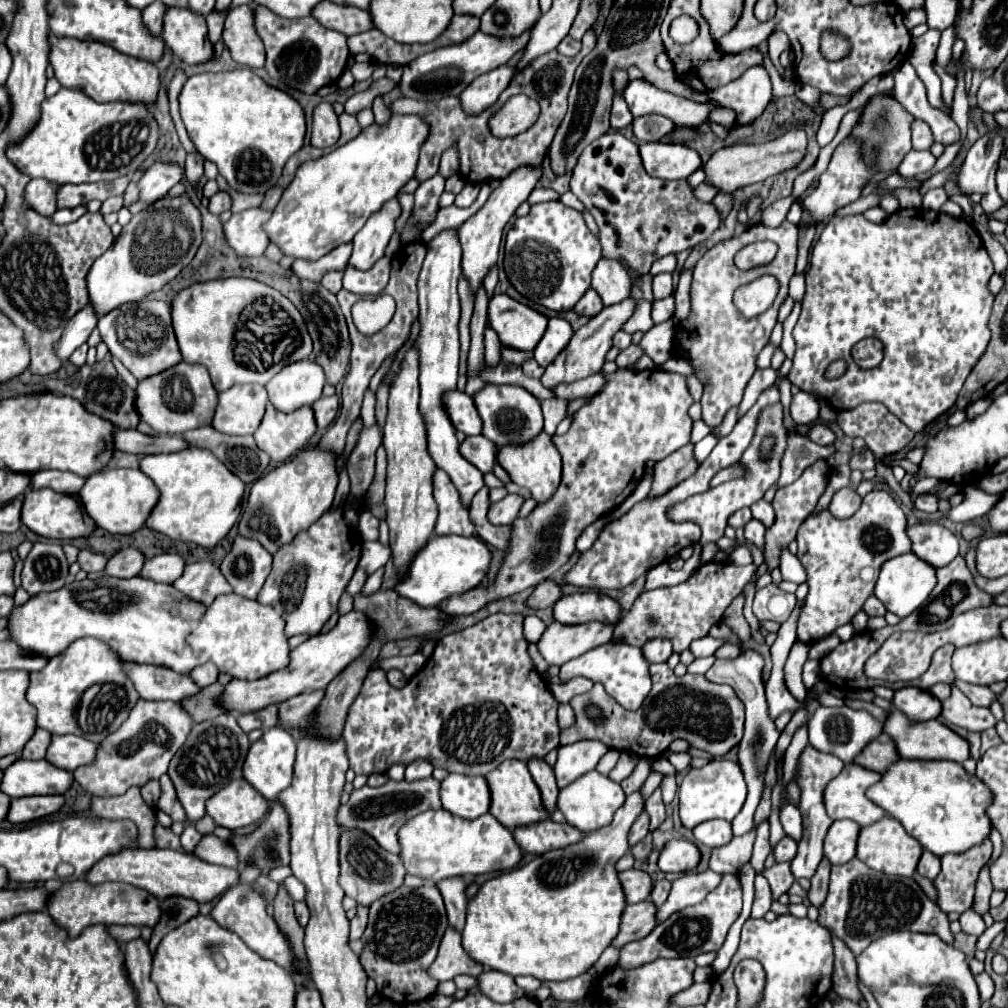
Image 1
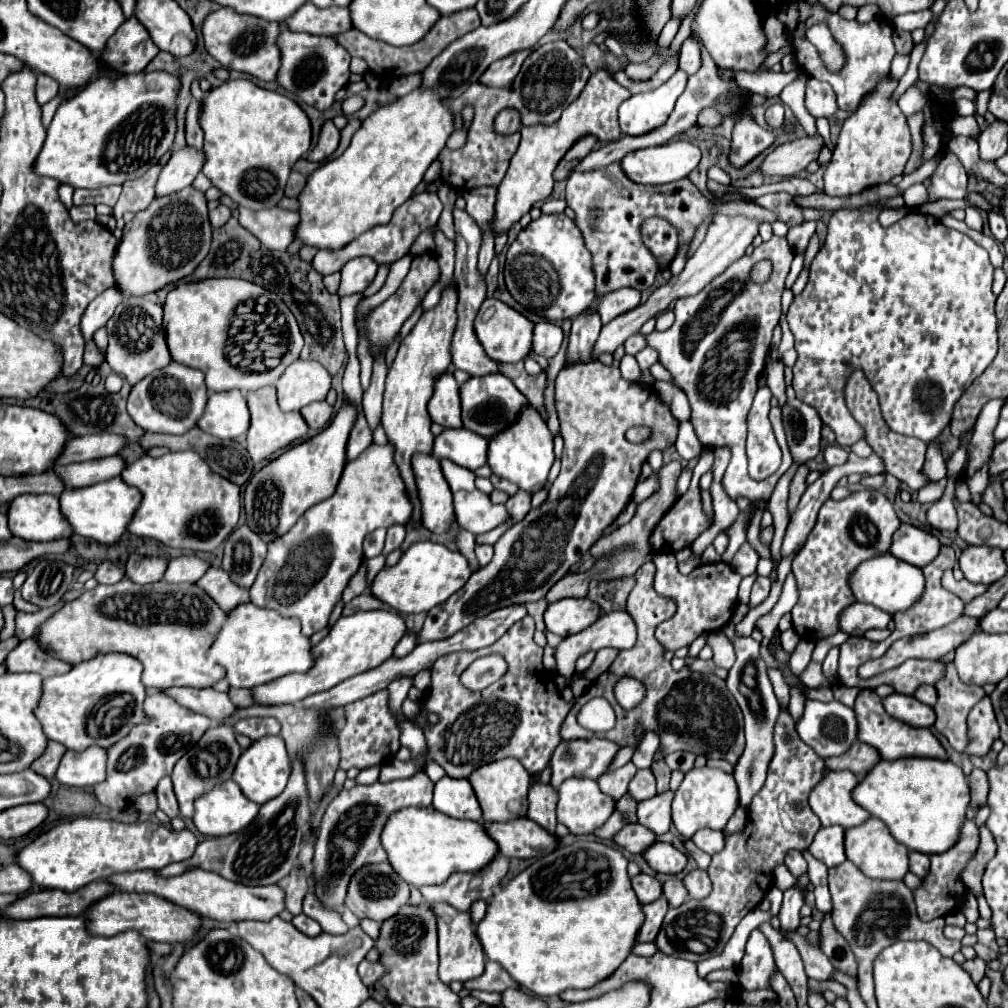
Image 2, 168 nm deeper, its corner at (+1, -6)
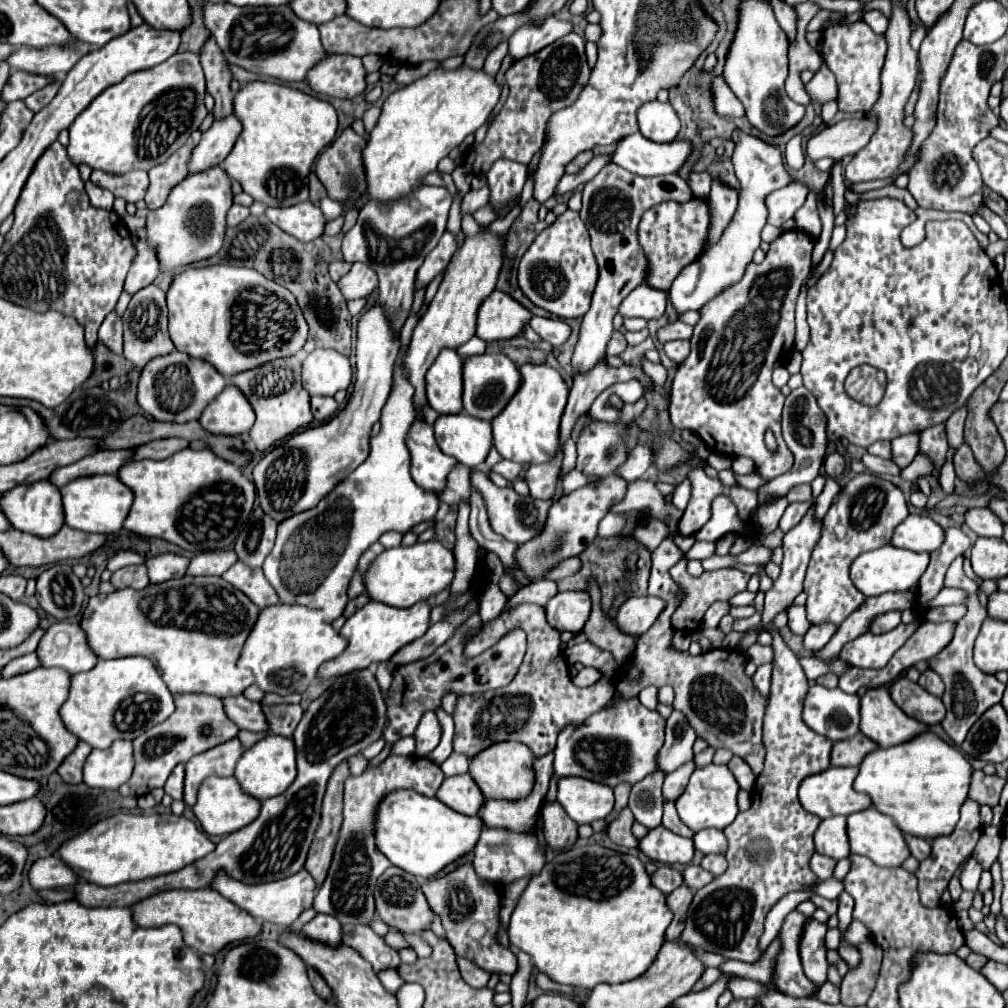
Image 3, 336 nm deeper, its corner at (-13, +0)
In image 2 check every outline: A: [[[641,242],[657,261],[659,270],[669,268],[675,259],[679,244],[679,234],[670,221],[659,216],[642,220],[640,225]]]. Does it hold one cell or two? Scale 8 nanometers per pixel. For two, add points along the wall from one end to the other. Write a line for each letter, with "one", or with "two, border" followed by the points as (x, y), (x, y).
A: one

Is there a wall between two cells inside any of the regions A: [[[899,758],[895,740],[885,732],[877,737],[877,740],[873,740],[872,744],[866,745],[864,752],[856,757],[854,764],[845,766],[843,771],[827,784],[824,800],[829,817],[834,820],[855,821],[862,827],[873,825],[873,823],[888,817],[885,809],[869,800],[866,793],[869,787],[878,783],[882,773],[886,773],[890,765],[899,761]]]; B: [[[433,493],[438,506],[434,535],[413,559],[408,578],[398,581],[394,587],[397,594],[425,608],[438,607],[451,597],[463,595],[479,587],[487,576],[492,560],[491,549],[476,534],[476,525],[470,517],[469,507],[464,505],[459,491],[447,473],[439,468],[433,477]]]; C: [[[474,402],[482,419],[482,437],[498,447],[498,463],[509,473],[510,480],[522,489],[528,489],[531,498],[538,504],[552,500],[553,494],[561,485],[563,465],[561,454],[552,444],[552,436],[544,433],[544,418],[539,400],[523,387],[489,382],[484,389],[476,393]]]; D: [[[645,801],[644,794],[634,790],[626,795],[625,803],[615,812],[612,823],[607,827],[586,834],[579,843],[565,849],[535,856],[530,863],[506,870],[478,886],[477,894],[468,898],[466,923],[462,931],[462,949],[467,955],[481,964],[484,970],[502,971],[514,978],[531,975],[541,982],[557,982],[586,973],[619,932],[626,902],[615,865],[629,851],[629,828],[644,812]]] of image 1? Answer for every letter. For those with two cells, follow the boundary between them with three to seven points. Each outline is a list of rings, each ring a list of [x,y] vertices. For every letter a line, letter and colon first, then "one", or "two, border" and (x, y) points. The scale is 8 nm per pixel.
A: two, border (854, 763), (856, 762), (865, 768), (875, 770), (881, 774)
B: two, border (434, 534), (455, 534), (475, 534)
C: two, border (543, 432), (525, 444), (505, 445), (498, 448)
D: one

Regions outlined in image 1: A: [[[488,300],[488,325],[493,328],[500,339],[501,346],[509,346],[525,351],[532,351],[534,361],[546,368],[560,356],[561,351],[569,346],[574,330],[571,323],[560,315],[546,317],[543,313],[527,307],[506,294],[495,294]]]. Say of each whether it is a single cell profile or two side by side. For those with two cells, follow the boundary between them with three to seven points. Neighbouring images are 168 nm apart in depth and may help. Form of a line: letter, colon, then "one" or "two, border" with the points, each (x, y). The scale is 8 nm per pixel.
A: two, border (549, 318), (544, 333), (533, 350)

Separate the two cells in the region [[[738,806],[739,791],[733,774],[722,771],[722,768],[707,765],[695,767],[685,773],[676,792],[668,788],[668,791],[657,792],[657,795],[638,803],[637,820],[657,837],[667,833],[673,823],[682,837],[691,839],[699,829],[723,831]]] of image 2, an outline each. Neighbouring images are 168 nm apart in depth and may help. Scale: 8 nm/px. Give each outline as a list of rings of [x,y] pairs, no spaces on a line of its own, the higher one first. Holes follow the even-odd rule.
[[[713,766],[695,767],[685,773],[671,803],[671,820],[678,833],[691,839],[699,829],[723,831],[739,806],[739,791],[733,774]]]
[[[657,792],[657,795],[637,804],[637,820],[640,825],[647,827],[652,834],[660,837],[667,833],[672,825],[671,803],[675,792]]]

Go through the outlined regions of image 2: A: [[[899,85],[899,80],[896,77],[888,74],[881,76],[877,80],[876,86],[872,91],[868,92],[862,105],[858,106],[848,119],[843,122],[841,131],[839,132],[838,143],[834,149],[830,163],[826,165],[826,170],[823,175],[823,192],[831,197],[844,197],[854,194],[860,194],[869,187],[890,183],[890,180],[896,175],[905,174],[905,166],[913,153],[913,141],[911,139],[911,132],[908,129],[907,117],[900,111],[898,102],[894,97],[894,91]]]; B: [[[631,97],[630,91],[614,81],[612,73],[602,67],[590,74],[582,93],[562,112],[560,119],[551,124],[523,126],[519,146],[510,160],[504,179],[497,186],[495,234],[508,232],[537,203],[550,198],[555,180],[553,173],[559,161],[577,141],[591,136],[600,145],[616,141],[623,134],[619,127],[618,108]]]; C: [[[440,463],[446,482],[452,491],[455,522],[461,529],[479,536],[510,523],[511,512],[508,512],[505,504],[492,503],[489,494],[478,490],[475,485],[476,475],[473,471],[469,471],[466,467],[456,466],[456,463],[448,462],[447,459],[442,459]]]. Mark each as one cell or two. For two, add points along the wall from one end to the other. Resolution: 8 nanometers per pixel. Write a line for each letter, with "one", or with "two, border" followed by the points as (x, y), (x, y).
A: one
B: one
C: one

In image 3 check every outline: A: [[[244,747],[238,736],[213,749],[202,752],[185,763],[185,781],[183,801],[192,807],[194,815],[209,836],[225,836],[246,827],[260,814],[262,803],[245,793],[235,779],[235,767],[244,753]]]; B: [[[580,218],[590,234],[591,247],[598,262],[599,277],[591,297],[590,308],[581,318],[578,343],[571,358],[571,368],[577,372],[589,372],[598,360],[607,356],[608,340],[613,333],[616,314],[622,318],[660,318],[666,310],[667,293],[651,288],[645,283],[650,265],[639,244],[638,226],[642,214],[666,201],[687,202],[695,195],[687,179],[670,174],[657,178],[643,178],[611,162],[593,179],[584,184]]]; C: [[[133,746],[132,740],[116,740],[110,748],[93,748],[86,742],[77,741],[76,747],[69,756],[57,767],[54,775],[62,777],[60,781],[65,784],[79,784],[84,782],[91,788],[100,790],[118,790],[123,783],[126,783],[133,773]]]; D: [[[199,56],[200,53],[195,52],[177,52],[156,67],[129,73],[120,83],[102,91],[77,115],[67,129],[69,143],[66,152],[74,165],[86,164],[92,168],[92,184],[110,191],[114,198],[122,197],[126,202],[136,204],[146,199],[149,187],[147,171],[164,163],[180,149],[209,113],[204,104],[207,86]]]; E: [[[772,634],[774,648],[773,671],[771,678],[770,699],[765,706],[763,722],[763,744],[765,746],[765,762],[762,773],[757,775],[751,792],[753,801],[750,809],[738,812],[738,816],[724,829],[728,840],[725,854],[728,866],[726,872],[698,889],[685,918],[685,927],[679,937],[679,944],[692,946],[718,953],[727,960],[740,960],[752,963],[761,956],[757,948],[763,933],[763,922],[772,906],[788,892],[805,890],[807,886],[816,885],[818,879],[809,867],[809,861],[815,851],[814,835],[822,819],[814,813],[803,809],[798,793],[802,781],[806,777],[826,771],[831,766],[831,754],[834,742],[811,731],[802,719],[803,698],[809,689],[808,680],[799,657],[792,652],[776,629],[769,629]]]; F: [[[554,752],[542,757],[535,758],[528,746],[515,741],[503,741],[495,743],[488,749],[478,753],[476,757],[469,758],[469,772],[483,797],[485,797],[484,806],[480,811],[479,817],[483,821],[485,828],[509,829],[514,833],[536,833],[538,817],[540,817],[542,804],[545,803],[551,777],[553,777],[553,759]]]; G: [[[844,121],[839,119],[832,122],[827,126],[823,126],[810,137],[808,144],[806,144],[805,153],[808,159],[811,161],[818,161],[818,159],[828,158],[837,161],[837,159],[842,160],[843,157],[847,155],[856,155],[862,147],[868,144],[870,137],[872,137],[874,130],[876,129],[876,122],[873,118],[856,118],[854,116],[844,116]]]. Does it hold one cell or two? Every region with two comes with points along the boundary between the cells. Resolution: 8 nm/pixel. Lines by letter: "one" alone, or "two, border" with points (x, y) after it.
A: two, border (232, 776), (210, 776), (199, 786), (192, 806)
B: two, border (644, 281), (619, 303), (618, 313)
C: two, border (92, 747), (83, 762), (83, 781)
D: two, border (93, 170), (103, 170), (111, 174), (122, 174), (129, 170), (137, 169), (146, 172)
E: one
F: two, border (535, 758), (533, 761), (534, 784), (525, 797), (517, 800), (485, 799)
G: one

